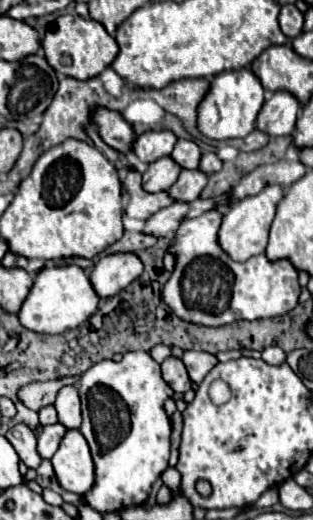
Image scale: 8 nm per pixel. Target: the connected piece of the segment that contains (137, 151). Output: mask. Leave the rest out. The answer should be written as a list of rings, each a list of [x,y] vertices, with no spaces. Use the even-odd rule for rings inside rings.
[[[151,130],[133,140],[131,152],[145,164],[169,156],[177,138],[169,130]]]

